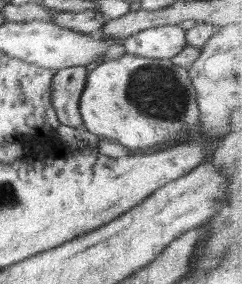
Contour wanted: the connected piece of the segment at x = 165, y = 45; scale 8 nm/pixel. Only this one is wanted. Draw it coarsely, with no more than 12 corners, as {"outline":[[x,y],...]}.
{"outline":[[179,25],[122,40],[127,54],[171,59],[186,45]]}

